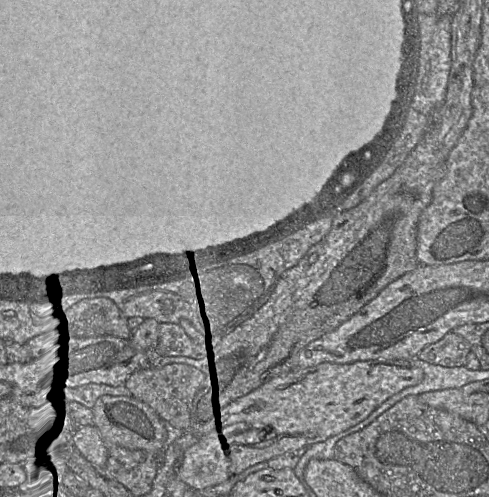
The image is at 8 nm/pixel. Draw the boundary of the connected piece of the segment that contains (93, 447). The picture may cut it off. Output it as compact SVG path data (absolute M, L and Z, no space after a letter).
M85 425L73 434L76 451L97 467L105 467L108 451L98 429L93 425Z

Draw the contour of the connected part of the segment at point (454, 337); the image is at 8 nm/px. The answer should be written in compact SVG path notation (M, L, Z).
M448 332L440 340L423 348L416 356L430 364L444 367L465 366L470 344L460 335Z

